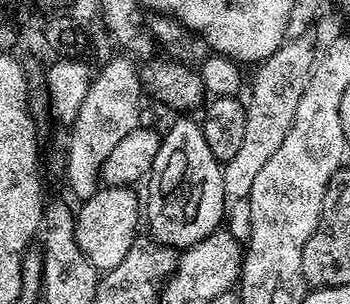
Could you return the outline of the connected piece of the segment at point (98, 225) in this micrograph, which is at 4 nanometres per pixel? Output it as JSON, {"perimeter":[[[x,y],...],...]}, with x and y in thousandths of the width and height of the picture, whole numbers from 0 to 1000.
{"perimeter":[[[289,612],[271,638],[260,638],[260,651],[249,651],[223,681],[214,697],[214,783],[226,796],[226,822],[237,822],[243,845],[277,878],[291,898],[311,895],[323,878],[363,839],[383,786],[397,773],[391,753],[391,720],[400,727],[409,711],[409,671],[380,635],[377,615],[354,618],[351,612]]]}

